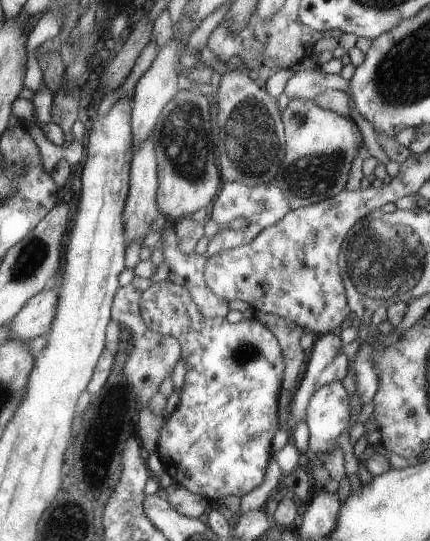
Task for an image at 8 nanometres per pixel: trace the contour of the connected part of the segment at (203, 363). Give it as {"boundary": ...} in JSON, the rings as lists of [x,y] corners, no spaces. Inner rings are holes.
{"boundary":[[[166,280],[154,283],[143,293],[141,307],[148,327],[157,332],[171,331],[180,340],[186,356],[182,401],[165,421],[158,439],[158,456],[164,471],[192,493],[214,502],[228,496],[240,499],[260,485],[270,459],[270,439],[278,425],[276,401],[279,401],[278,391],[283,383],[282,369],[286,369],[286,360],[275,334],[253,317],[234,324],[225,318],[200,319],[202,312],[192,301],[190,291]]]}

